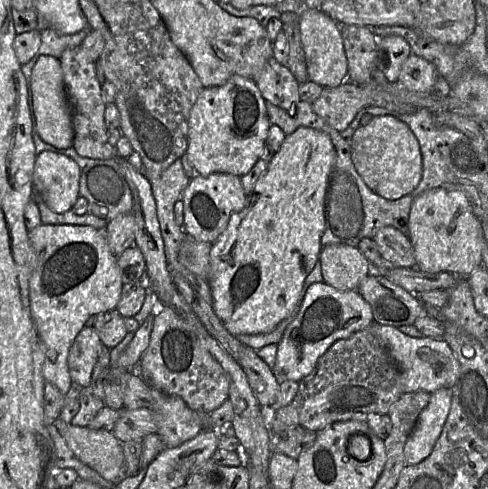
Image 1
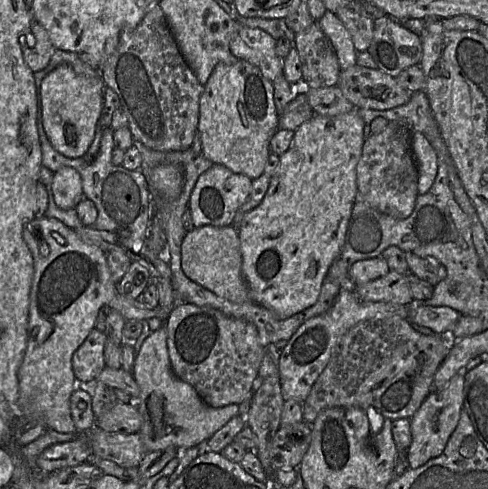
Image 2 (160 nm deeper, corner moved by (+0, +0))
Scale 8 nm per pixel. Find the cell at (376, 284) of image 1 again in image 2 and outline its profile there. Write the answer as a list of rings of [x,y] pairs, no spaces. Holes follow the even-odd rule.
[[[413,300],[409,306],[408,321],[410,323],[415,323],[420,326],[427,327],[438,335],[445,335],[446,337],[450,337],[451,329],[453,325],[459,320],[461,315],[449,307],[432,307],[416,304],[415,302],[419,301]]]

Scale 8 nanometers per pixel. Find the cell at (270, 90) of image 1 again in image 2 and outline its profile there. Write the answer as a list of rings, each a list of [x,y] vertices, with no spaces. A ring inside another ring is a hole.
[[[242,26],[232,37],[230,50],[238,59],[257,66],[272,82],[283,75],[283,60],[276,54],[276,40],[262,29]]]

